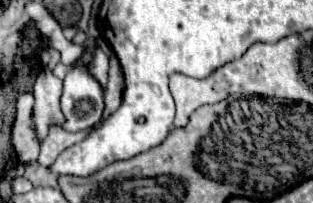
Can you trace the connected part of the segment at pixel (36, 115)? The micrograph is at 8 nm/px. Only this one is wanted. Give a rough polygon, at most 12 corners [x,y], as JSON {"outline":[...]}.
{"outline":[[42,71],[34,81],[34,133],[62,127],[60,79]]}

